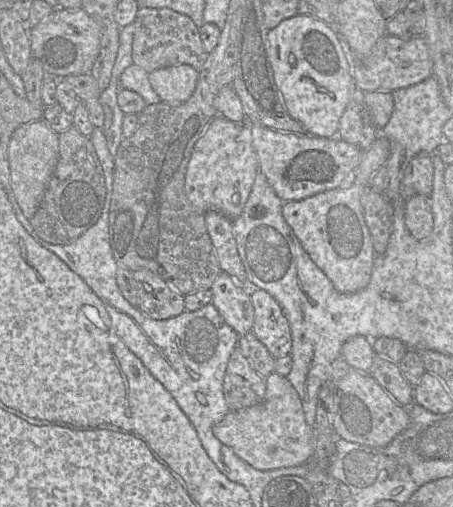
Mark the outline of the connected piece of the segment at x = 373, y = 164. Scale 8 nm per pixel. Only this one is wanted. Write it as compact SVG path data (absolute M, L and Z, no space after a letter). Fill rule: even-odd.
M378 136L369 149L362 151L358 167L339 188L323 191L299 201L283 202L283 218L312 261L340 293L359 292L370 282L376 254L363 217L360 197L374 173L385 164L390 151L389 141Z

